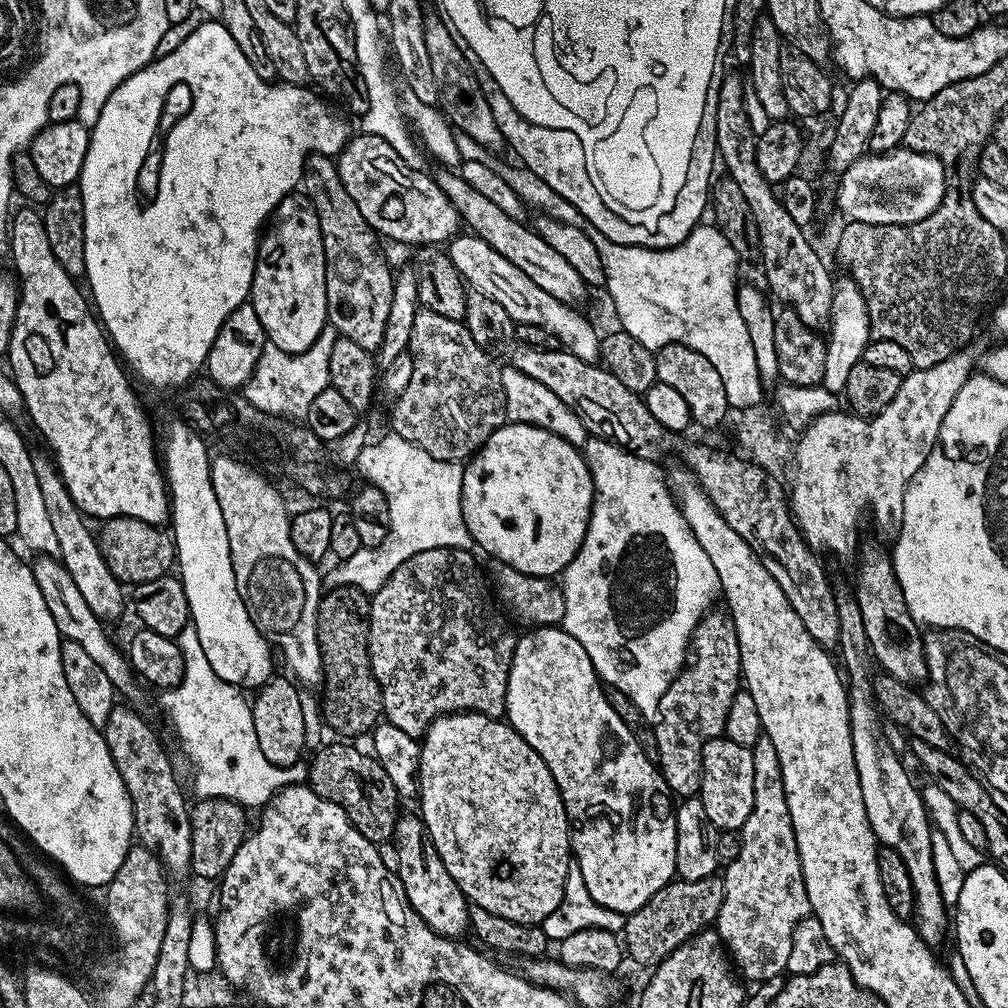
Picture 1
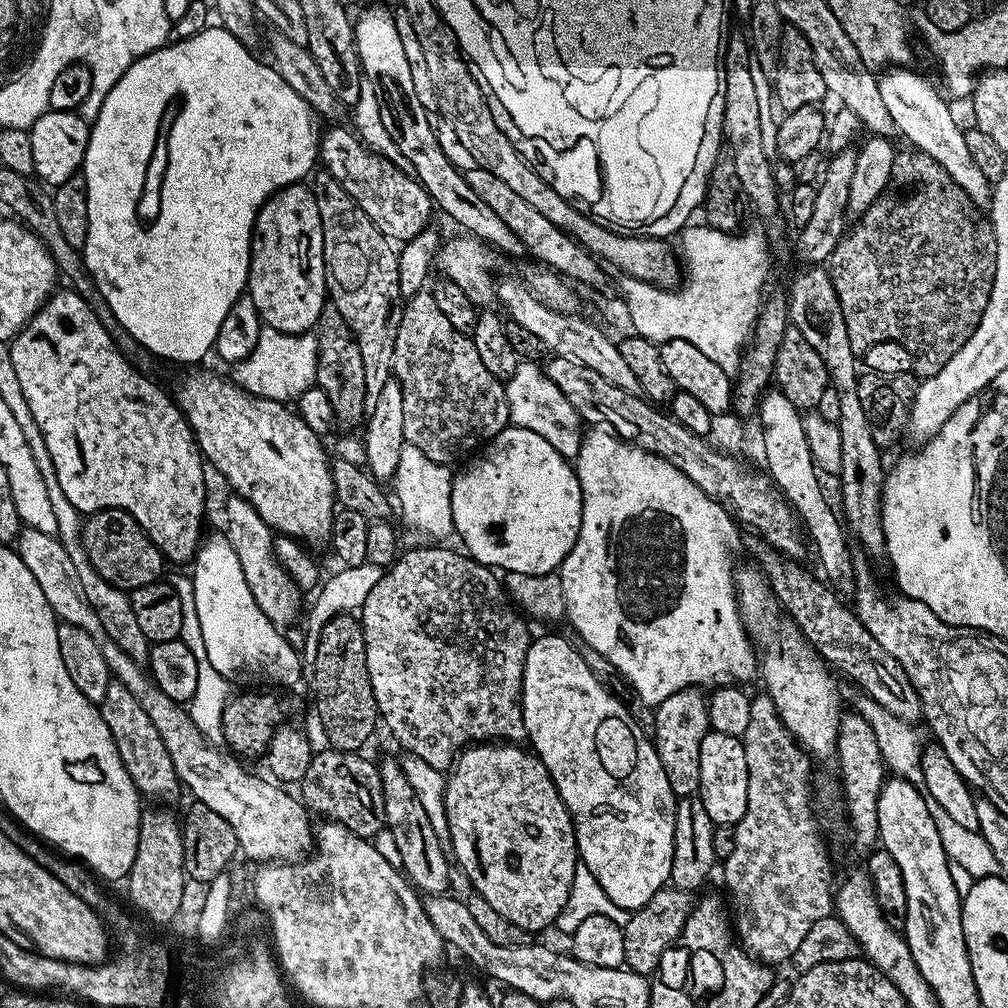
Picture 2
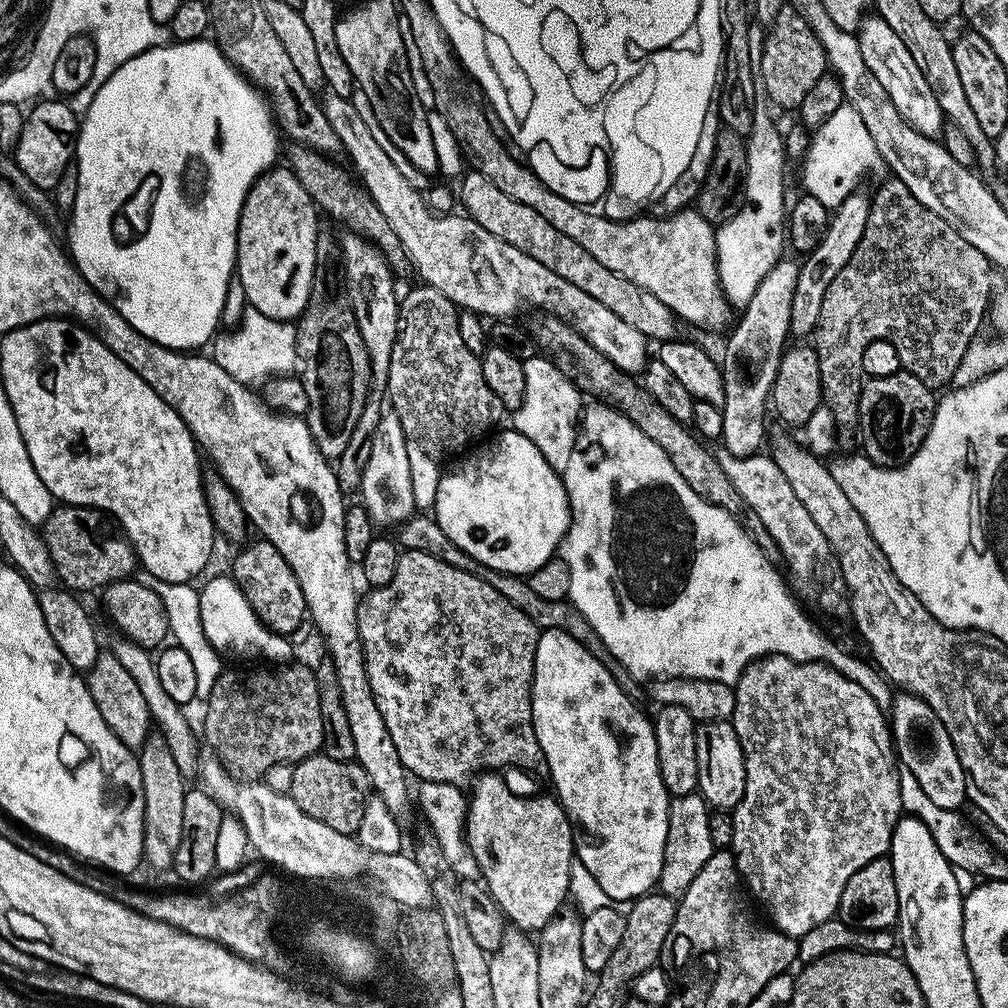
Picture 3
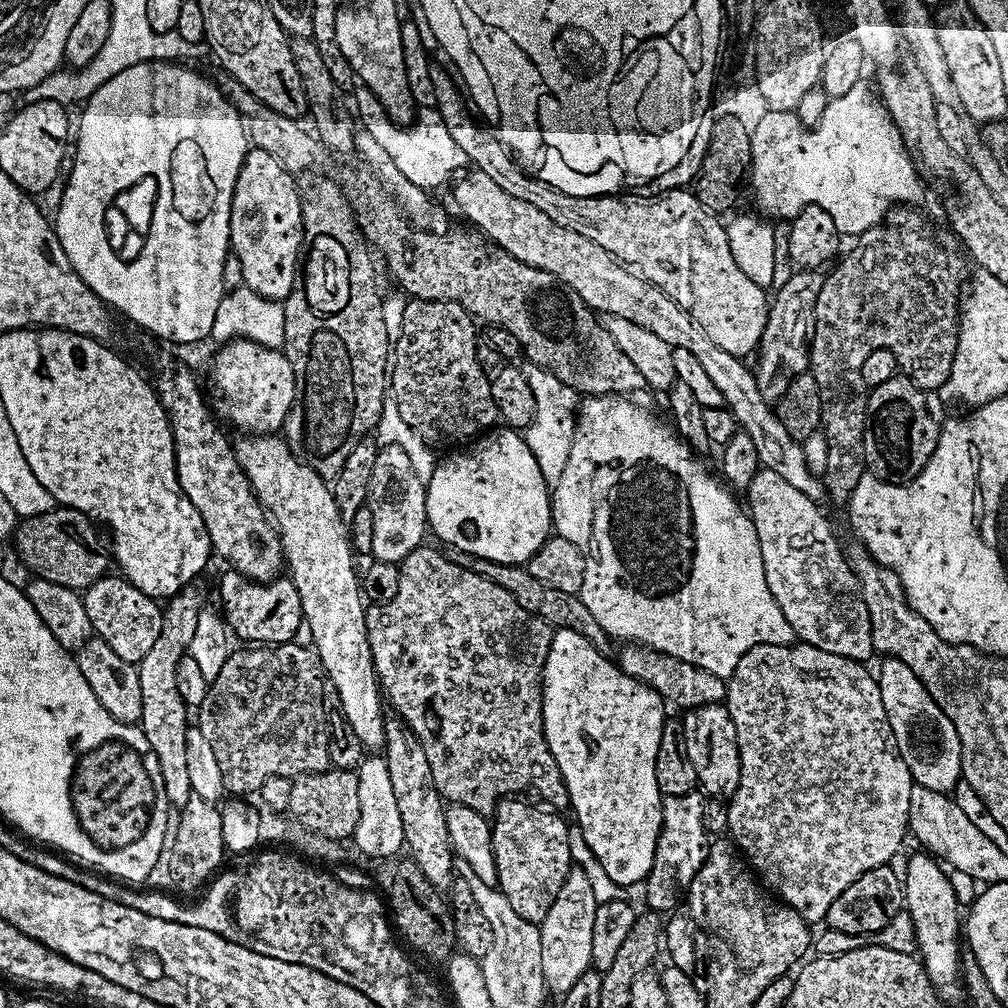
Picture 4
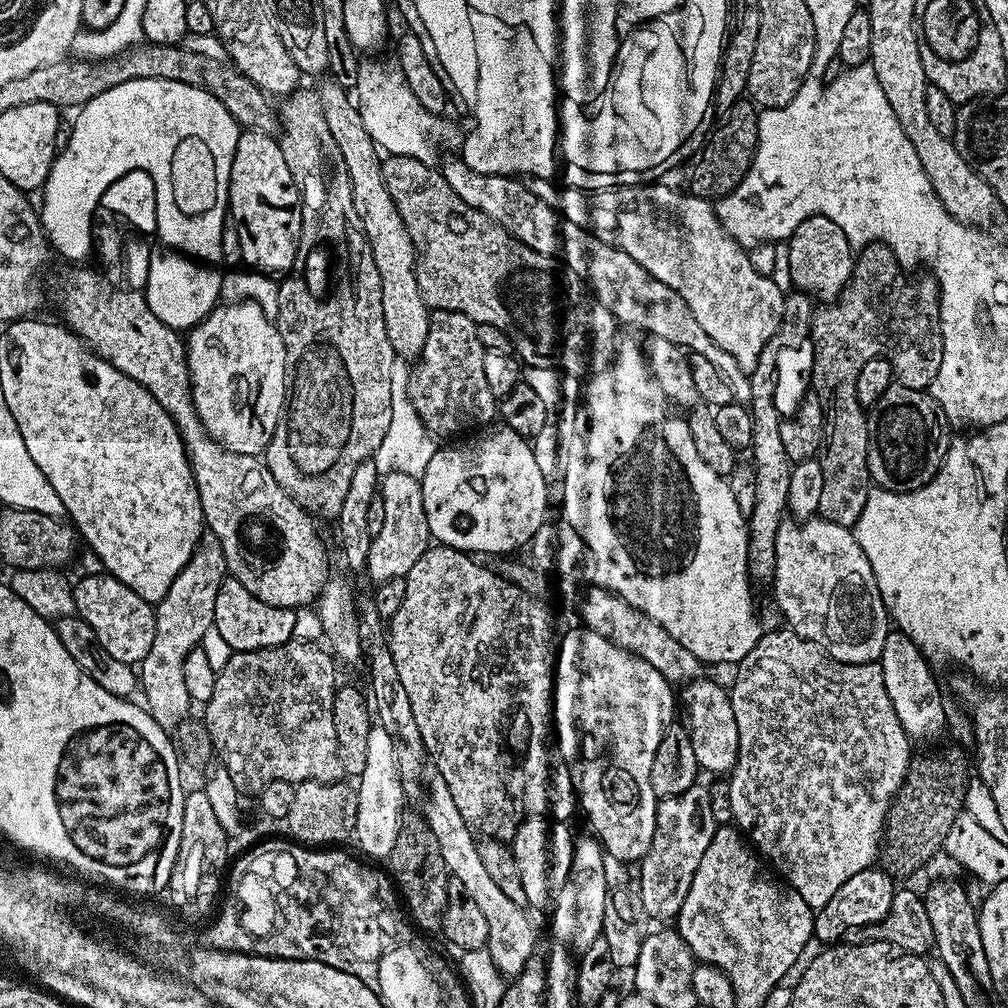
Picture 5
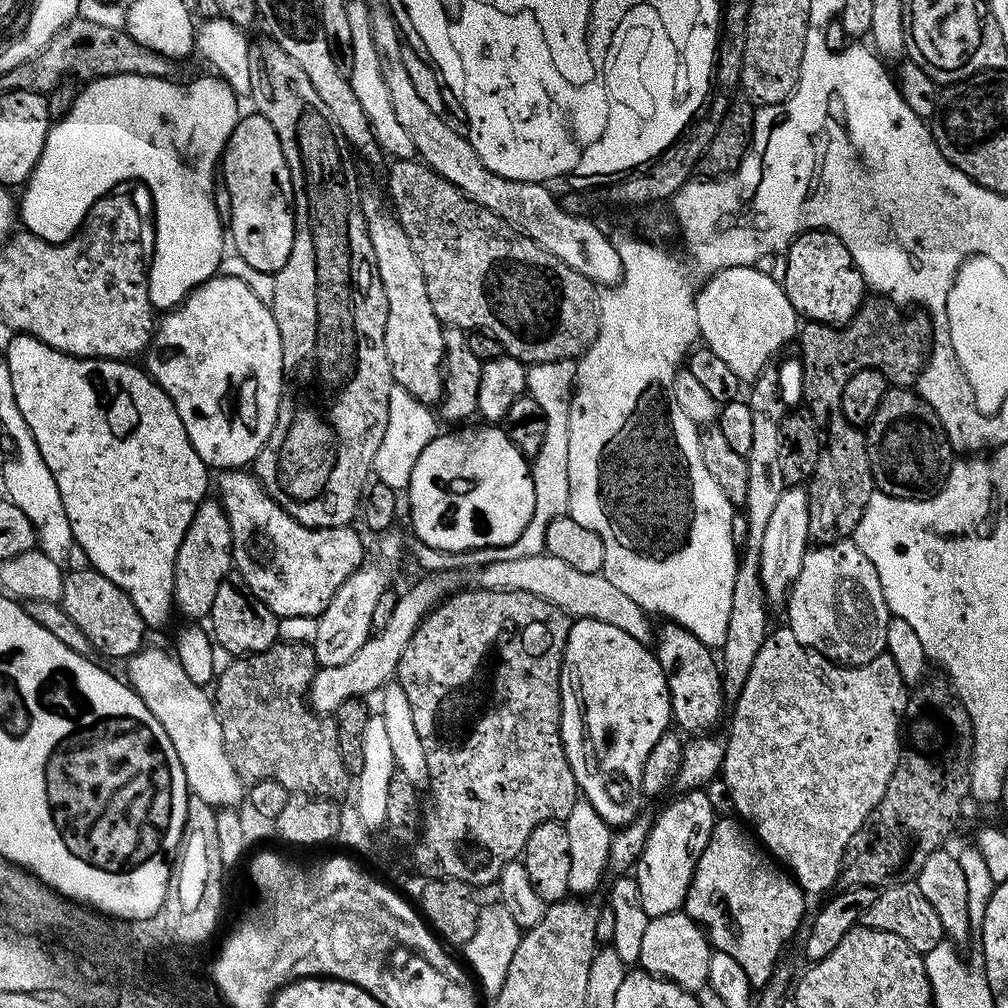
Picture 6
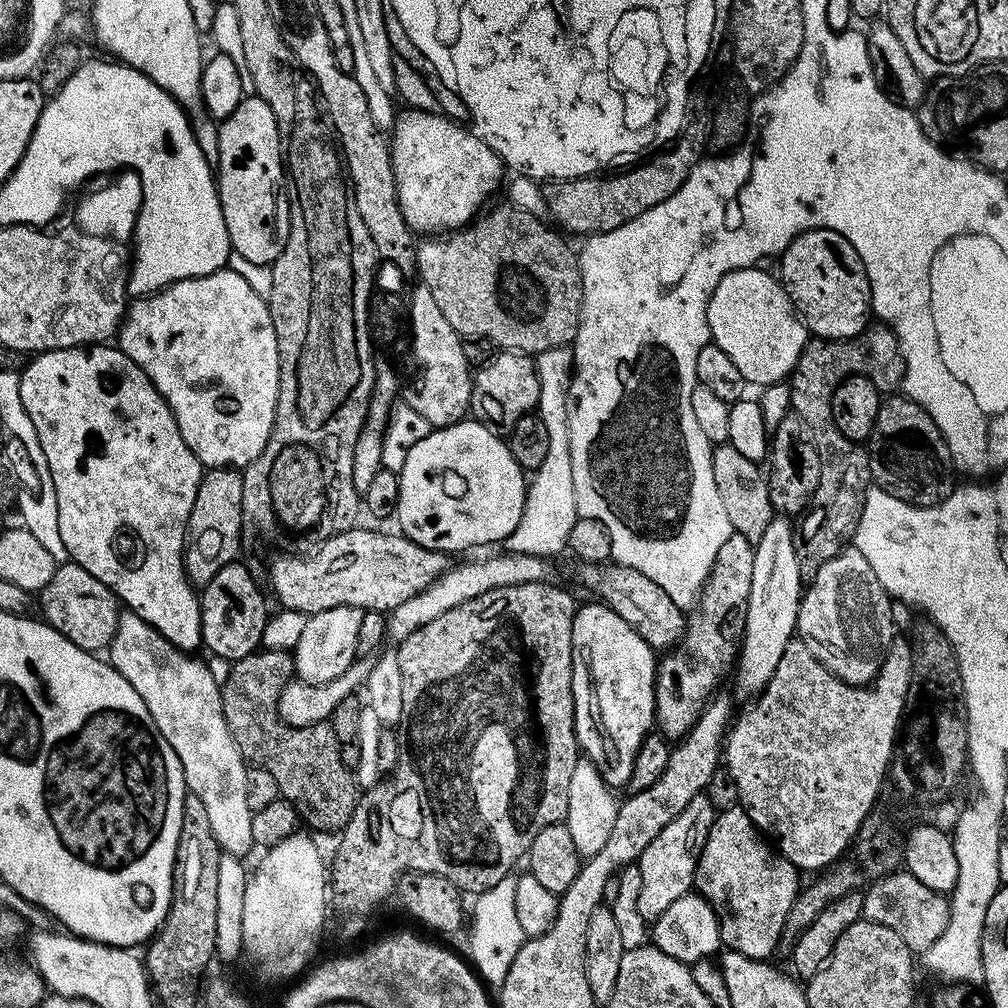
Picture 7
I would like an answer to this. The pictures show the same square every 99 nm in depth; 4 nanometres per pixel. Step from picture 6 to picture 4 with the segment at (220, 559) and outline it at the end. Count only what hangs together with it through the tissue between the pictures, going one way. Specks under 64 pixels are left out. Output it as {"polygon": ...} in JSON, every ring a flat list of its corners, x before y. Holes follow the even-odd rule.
{"polygon":[[192,586,185,588,163,605,162,634,158,634,158,642,154,642,150,654,146,654,146,658,142,658,142,662,138,665,142,682,142,714,138,726,146,734,146,742,150,742,158,758,158,770,164,779,164,797,176,810,192,797,190,774,186,770,189,709,184,703,182,694,178,694,176,689,176,671,181,660,185,659,186,653,191,649,193,640,197,639,199,632,196,631,201,631,202,628,200,622,202,605,200,596,194,589]]}

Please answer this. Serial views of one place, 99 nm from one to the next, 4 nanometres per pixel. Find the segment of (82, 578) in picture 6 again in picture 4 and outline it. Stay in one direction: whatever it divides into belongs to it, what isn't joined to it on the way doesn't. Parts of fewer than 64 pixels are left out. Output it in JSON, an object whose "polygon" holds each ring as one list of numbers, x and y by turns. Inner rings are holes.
{"polygon":[[106,574,89,588,83,589,82,599,86,606,88,626,95,635,103,638,114,654,118,654,118,658,126,658,126,662,138,666,142,658,150,654,154,642,158,642,164,614,161,605,153,597,142,594,142,590,119,575,112,575]]}

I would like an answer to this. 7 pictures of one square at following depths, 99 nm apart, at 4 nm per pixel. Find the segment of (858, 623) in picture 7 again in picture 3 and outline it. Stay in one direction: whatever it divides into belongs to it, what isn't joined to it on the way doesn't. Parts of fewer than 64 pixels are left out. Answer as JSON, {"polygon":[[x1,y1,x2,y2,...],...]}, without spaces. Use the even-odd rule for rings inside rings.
{"polygon":[[721,447,715,453,715,457,722,470,726,470,726,478,730,478,734,490,742,494,750,510,754,510,754,514,762,518,762,526,766,526,770,538,774,538,780,551,780,560,788,567,786,576,795,595,800,598,805,596,810,603,817,604,828,616,847,617,850,612,848,591,842,578,840,564,830,550,830,542,826,542,826,534,822,534,822,530,814,526,814,518,806,514,806,506,802,506,802,502,798,502,798,494,790,490,786,474,778,470,778,466,768,454,738,458,730,454,730,450]]}

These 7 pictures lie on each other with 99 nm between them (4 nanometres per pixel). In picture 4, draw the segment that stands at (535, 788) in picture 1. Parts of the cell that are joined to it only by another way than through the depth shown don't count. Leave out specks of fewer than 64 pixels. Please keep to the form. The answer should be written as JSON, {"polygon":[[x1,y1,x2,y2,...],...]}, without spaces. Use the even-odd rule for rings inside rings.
{"polygon":[[505,798,496,805,491,821,494,862,498,870,498,887,506,902,510,902,522,918,539,925,553,906,563,880,574,867,568,841,569,825,560,817,563,815,523,804,520,800,523,799]]}

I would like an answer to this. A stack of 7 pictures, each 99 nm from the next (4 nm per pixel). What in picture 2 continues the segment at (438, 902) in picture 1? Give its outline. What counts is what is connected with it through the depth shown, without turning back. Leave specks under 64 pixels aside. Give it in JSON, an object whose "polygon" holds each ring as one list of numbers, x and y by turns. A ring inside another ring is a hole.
{"polygon":[[400,760,379,761,382,778,382,802,384,803,384,822,386,830,394,834,394,842,398,846,398,854,402,854,399,867,413,889,424,894,444,894,448,888,448,860,445,849,440,847,438,836,434,834,434,826,430,826,430,818,426,818,426,809,418,802,418,794,414,794,414,786,406,778]]}

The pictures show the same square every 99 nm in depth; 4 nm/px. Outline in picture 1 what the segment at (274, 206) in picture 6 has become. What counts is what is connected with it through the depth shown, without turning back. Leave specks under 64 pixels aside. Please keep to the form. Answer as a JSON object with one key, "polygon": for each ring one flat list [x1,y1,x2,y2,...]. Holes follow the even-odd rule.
{"polygon":[[293,194,282,198,282,202,267,221,256,245,256,265,250,303,254,306,254,314,258,314,258,322,262,322,267,343,290,354,310,350,310,346,314,346,314,342,328,324,322,232,319,230,318,213,305,194]]}

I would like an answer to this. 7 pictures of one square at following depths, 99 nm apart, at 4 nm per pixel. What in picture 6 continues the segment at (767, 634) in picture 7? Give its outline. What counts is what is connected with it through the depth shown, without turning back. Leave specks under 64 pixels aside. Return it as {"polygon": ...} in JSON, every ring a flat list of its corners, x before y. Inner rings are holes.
{"polygon":[[804,486,785,487,782,498,778,498,776,507,766,526,766,534,762,536,762,550,760,551,760,577,762,586,768,595,769,605,783,605,792,583,798,578,802,570,804,555,810,547,808,523,810,510,808,509,808,489]]}

